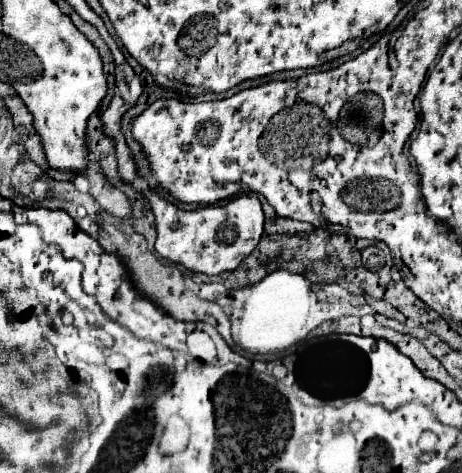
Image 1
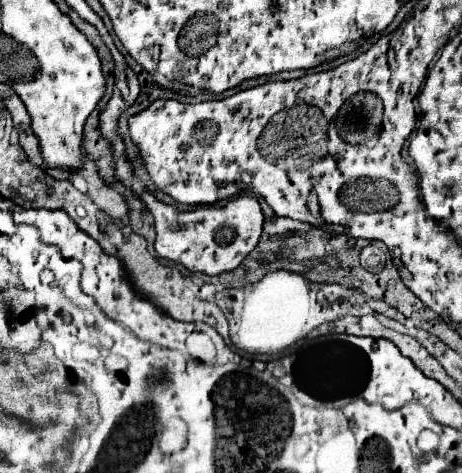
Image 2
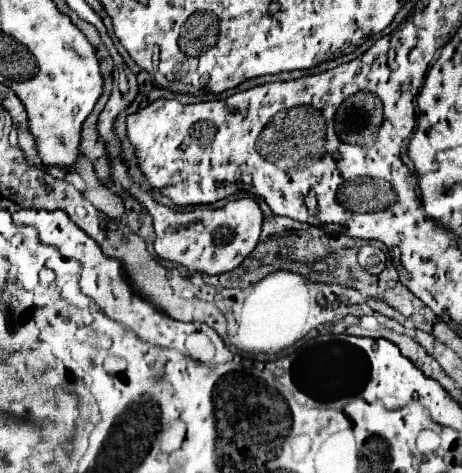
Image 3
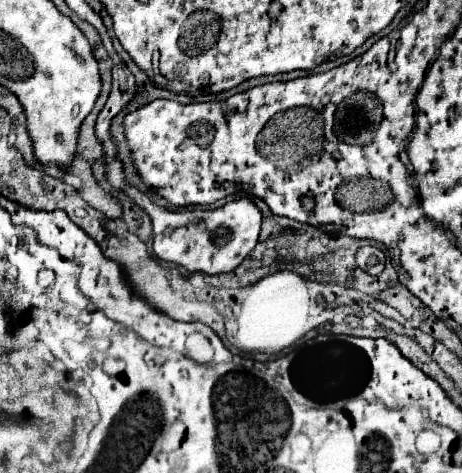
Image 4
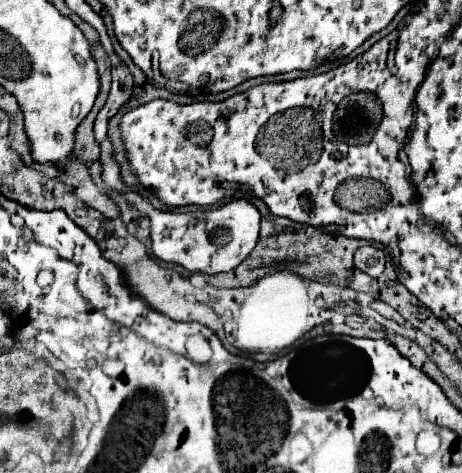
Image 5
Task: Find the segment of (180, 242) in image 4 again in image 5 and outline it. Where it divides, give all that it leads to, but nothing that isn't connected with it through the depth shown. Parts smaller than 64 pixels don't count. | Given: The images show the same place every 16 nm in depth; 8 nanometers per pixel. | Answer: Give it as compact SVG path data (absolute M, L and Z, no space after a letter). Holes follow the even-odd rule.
M128 196L134 210L144 212L152 224L152 252L160 260L184 266L190 272L220 274L234 270L256 246L260 232L260 212L246 200L232 200L208 212L168 212L154 208L142 196Z

